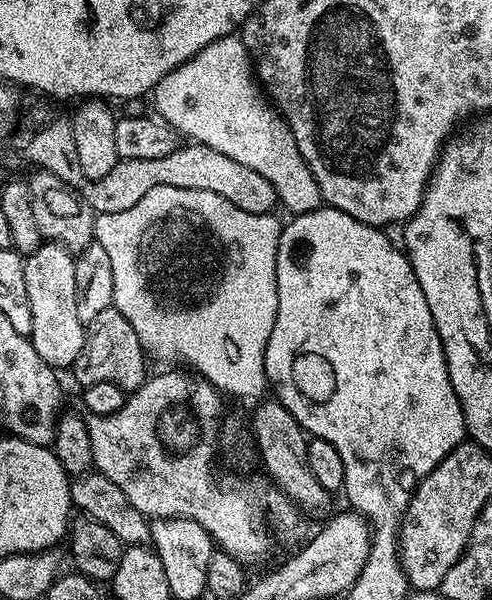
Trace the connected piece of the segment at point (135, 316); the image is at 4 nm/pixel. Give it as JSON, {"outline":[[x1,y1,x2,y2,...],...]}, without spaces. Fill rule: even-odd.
{"outline":[[153,187,149,195,141,199,141,203,133,203,129,211,117,211,117,215,98,214,95,218,95,240,105,247,109,255,109,264,113,267,113,308,121,311,125,319,137,331,137,339,143,344,144,350,152,358,171,357,176,353,183,361,192,365,198,376,214,385,220,394,232,393,235,397,255,397,259,399,268,392,269,382,265,371,265,347,269,343,269,335,273,331,273,323,277,319,277,247,281,221,271,213,249,215,249,211,241,211,241,207,233,207,229,199,221,199,221,195,213,195,213,191,193,191,192,189,178,189,177,187]]}

